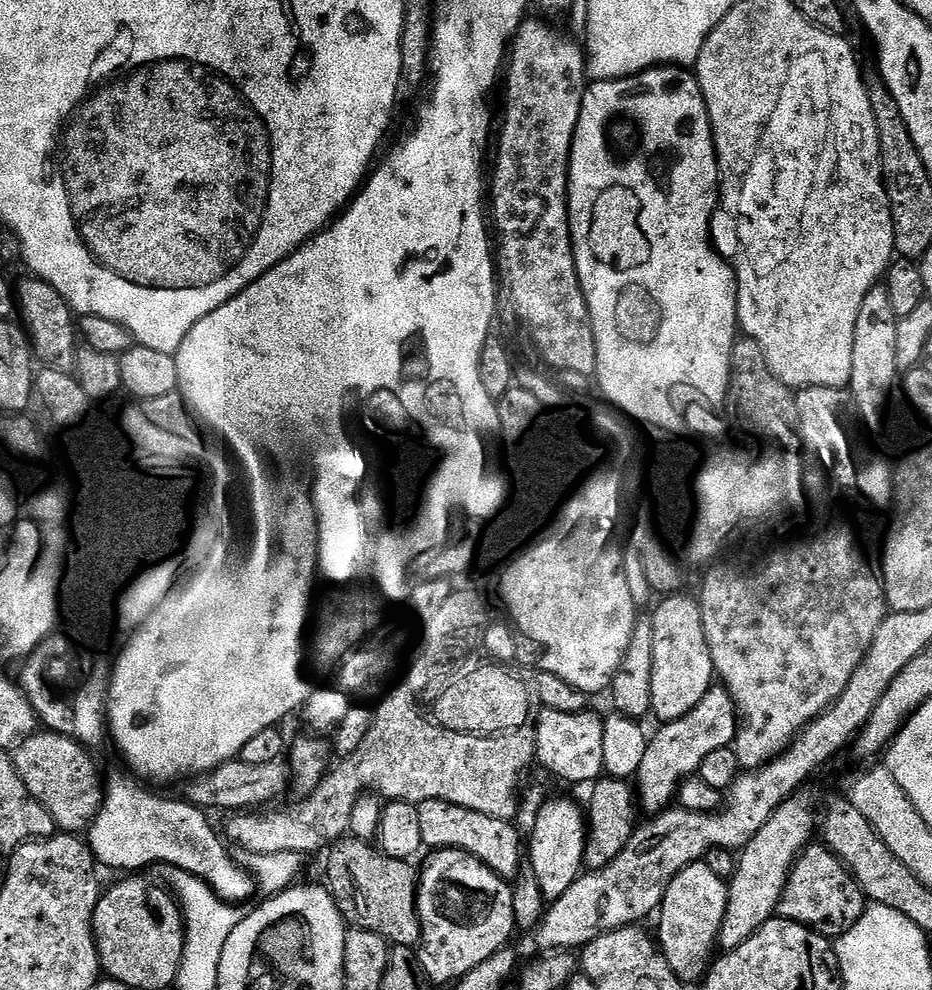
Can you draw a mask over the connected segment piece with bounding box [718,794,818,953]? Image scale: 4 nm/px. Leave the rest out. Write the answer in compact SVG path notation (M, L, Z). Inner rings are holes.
M795 794L782 802L770 820L739 853L736 873L727 881L728 905L726 918L722 918L722 930L718 941L725 953L733 952L746 938L750 938L768 920L777 915L780 899L792 865L801 852L813 843L812 831L817 831L818 816L811 812L812 804L803 794Z

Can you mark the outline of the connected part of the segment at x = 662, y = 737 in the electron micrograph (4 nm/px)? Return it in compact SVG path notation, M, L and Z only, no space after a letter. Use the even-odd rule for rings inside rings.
M712 686L702 694L702 698L696 706L677 720L669 720L659 725L656 737L651 737L646 746L646 752L642 754L642 764L634 773L634 792L638 797L638 804L648 814L664 811L677 799L681 780L699 773L702 758L714 750L722 750L729 747L736 738L736 707L733 706L730 694L722 686Z

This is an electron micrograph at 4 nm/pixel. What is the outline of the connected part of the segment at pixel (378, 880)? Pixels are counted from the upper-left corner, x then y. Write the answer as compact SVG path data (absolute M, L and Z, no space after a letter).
M341 838L327 849L328 856L328 881L326 887L336 899L336 905L340 907L340 913L345 921L353 928L370 930L378 934L392 946L406 946L416 948L420 943L420 919L416 913L416 886L418 872L413 865L406 860L390 858L369 841L355 838Z

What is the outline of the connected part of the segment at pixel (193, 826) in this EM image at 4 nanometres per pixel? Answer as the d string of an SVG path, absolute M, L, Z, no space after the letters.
M124 772L107 773L104 801L94 822L86 829L86 843L96 857L97 865L104 867L105 864L108 868L117 868L120 874L136 874L141 870L148 870L144 868L151 864L186 870L186 874L194 874L194 878L205 880L226 903L237 906L243 905L243 900L250 899L252 895L257 895L258 885L252 873L238 863L235 855L228 853L229 845L217 829L217 833L212 829L212 824L208 821L209 813L205 809L189 804L184 798L167 800L164 796L155 796L143 788L145 785L135 775Z

